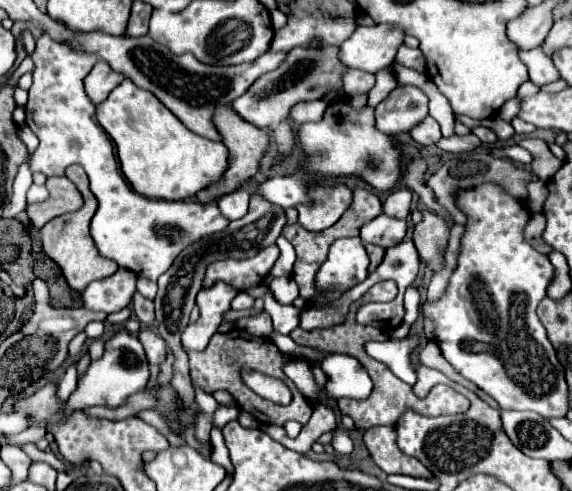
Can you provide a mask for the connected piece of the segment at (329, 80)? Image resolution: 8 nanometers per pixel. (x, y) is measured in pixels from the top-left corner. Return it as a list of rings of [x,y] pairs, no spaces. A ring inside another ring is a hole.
[[[326,46],[320,50],[294,48],[288,52],[286,62],[278,70],[258,78],[250,86],[250,90],[232,104],[234,112],[240,118],[246,118],[246,122],[258,126],[260,130],[276,128],[282,120],[288,118],[290,108],[294,104],[306,102],[306,100],[318,100],[328,90],[340,90],[344,70],[346,70],[346,66],[342,66],[342,62],[338,60],[338,48],[334,48],[334,46]]]

